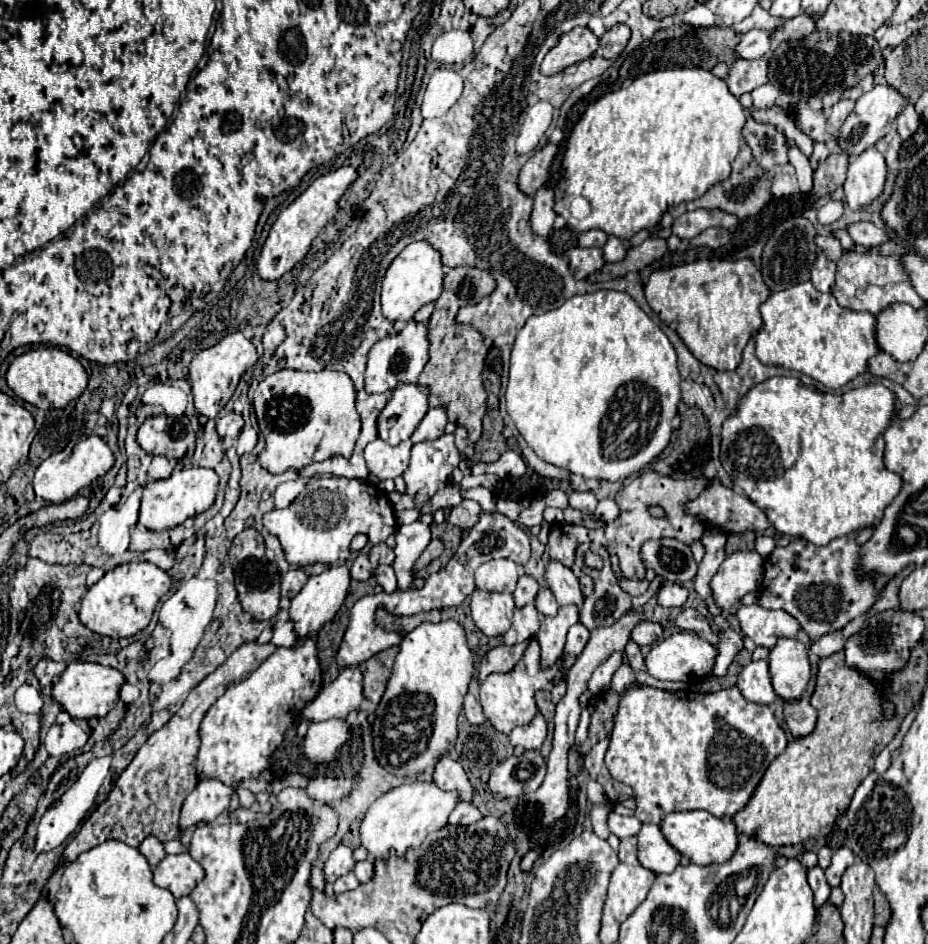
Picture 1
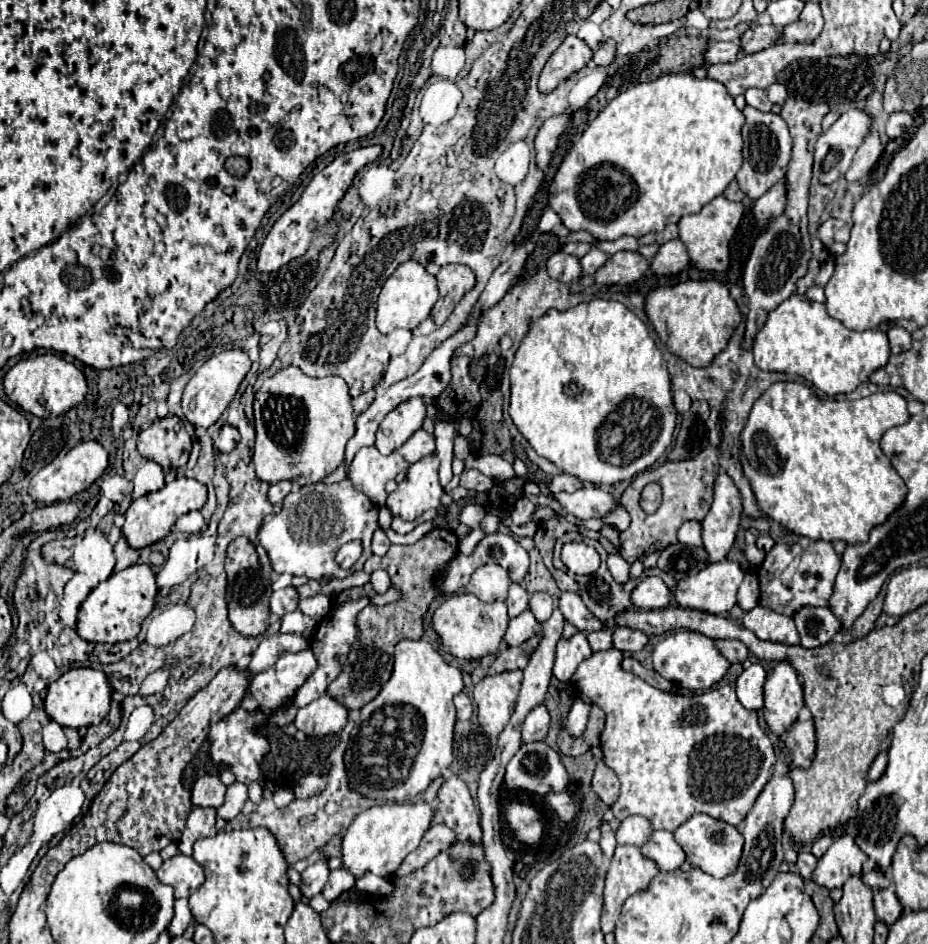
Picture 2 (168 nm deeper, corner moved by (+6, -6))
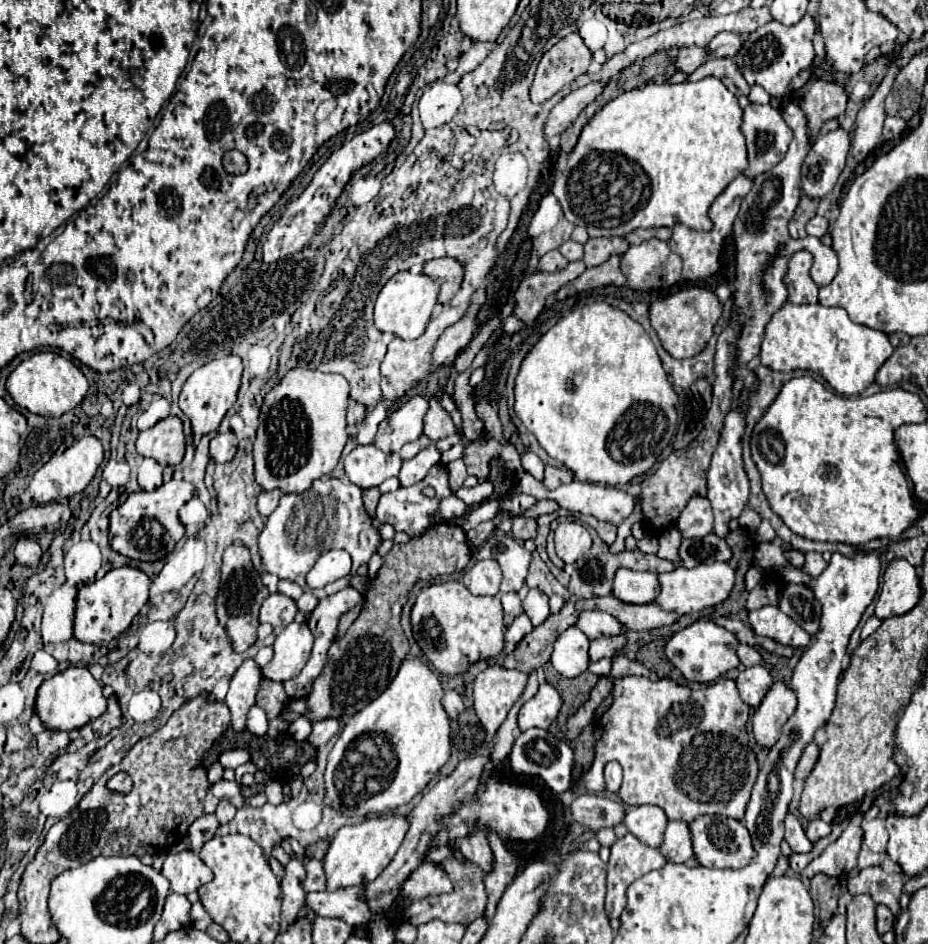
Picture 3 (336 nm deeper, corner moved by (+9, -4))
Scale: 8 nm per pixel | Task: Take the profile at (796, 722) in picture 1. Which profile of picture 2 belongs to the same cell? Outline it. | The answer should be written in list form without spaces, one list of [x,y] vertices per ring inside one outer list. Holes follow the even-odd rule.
[[[796,721],[784,735],[786,747],[792,751],[794,767],[810,767],[816,753],[816,735],[812,721]]]

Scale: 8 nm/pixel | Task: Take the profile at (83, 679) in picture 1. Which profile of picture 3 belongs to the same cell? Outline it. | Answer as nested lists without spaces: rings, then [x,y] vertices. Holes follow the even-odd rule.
[[[67,667],[65,671],[61,671],[41,683],[41,687],[37,691],[35,713],[47,725],[47,729],[57,729],[57,731],[81,729],[83,725],[87,725],[89,721],[93,721],[105,713],[107,701],[105,701],[101,689],[103,687],[89,673],[87,667]]]

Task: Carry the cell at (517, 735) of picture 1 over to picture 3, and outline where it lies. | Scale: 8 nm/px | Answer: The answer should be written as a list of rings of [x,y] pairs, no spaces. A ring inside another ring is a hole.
[[[541,683],[539,691],[535,693],[535,697],[531,697],[519,711],[519,729],[527,731],[531,727],[539,727],[539,729],[547,729],[561,707],[561,697],[557,693],[555,687],[551,687],[549,683]]]

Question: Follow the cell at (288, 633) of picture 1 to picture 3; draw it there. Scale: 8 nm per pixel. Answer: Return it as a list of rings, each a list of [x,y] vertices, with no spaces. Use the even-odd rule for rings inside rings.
[[[247,659],[231,679],[225,703],[231,709],[231,725],[235,731],[245,727],[245,713],[251,705],[255,705],[255,693],[259,689],[261,677],[259,665],[253,659]]]

